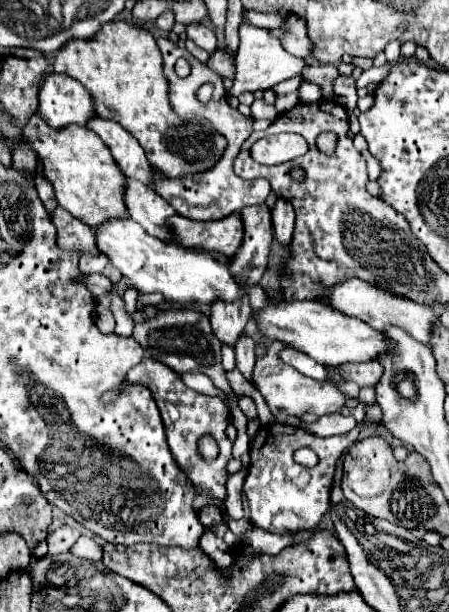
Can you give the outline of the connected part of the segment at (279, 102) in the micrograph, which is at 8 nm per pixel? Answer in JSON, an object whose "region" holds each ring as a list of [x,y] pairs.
{"region":[[[293,92],[293,94],[287,94],[287,96],[277,96],[275,98],[275,110],[281,114],[289,108],[293,108],[293,104],[299,102],[299,92]]]}

